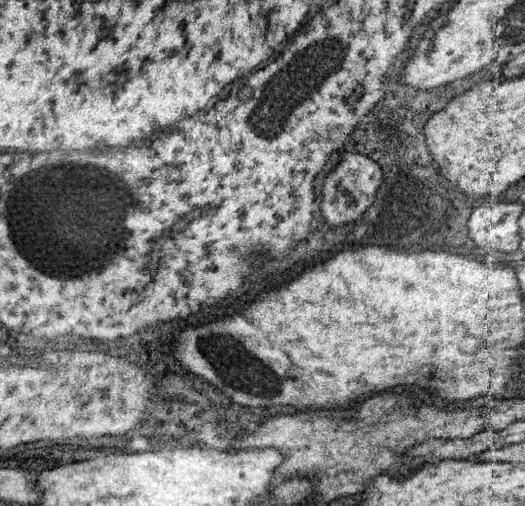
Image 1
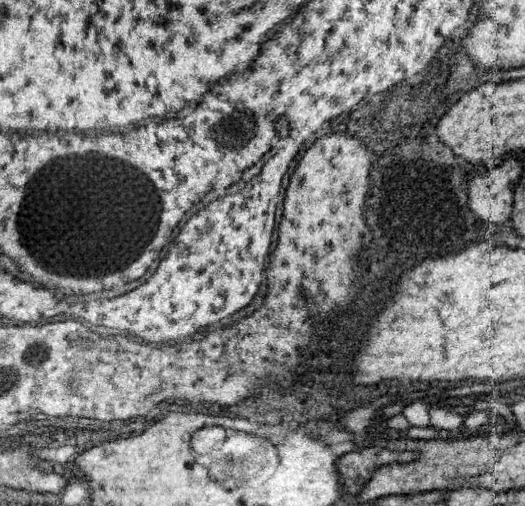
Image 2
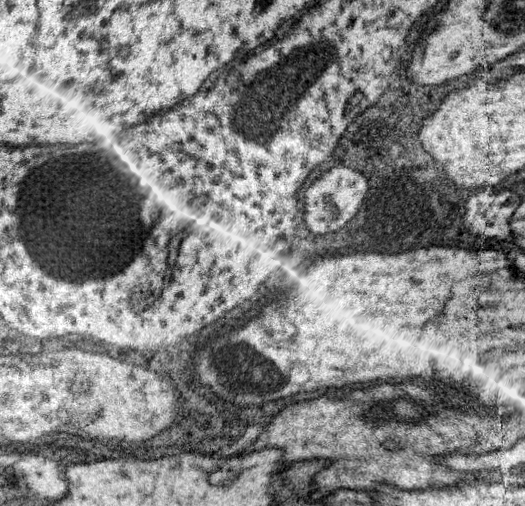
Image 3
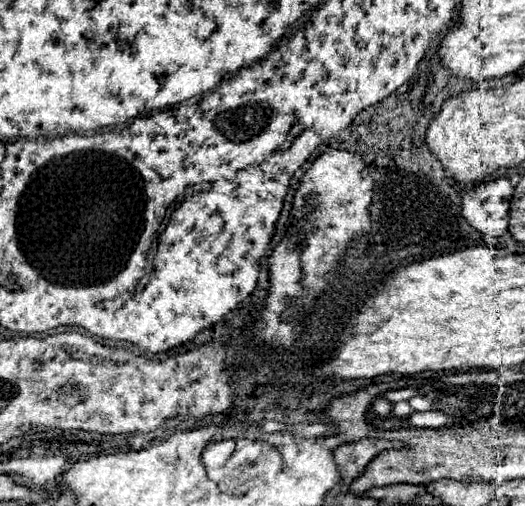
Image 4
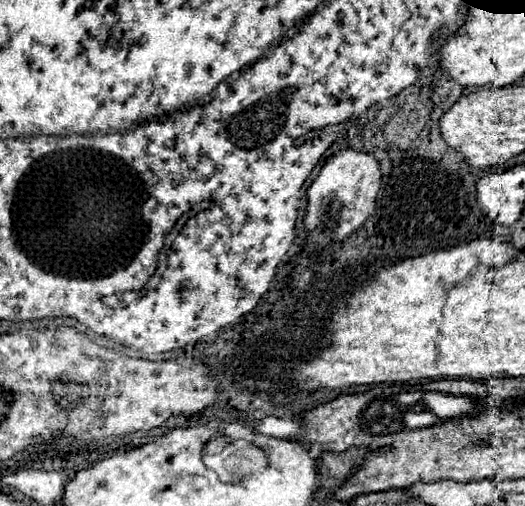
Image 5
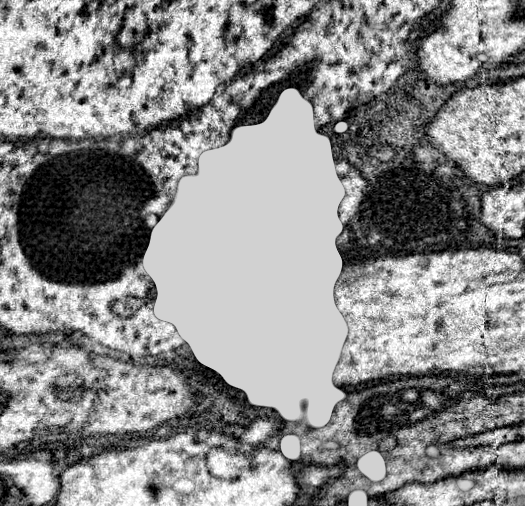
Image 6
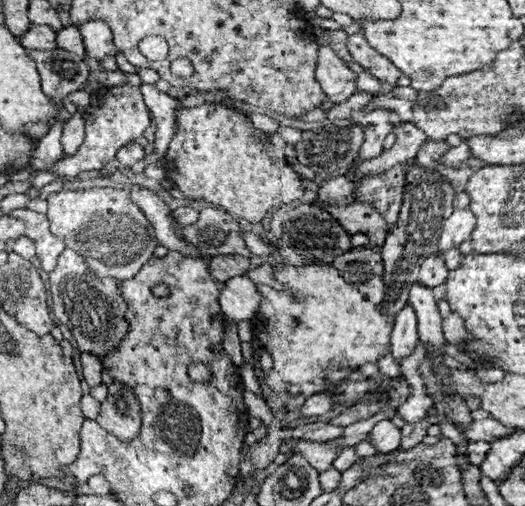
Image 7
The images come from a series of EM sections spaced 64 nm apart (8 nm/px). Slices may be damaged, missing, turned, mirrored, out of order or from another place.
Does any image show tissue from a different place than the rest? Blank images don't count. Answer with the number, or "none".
7

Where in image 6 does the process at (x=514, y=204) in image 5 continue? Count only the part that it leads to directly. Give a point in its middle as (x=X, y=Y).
(x=506, y=209)

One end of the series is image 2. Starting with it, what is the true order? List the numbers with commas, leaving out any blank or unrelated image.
2, 4, 5, 6, 3, 1

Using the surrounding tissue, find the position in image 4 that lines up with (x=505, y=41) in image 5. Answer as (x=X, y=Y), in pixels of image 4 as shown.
(x=492, y=34)

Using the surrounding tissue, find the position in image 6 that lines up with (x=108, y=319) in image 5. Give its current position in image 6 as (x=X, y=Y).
(x=110, y=323)

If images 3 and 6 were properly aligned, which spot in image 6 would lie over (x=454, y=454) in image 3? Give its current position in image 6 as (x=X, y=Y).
(x=446, y=439)

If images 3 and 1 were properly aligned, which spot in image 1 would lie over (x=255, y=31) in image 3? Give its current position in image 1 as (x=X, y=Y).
(x=262, y=41)

